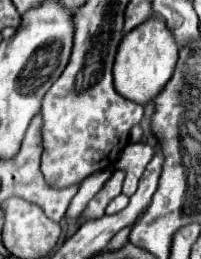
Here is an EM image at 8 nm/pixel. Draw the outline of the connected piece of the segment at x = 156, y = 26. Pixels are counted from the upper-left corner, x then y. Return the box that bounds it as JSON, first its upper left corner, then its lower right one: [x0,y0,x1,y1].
[114,16,178,106]

